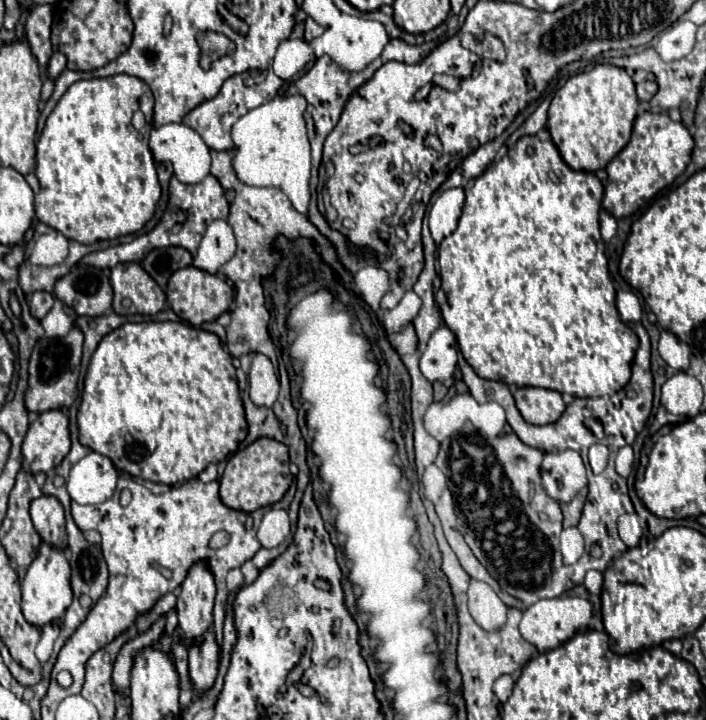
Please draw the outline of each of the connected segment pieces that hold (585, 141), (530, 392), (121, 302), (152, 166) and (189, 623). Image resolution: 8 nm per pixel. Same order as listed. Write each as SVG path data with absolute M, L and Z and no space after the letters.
M596 64L590 72L572 76L552 98L548 110L548 130L564 162L572 170L596 172L628 144L634 118L638 114L638 96L634 80L624 68Z
M532 386L516 388L514 398L516 398L516 406L520 414L530 424L556 422L566 408L562 394L556 390L546 390L546 388L532 388Z
M138 262L116 264L110 274L114 288L114 312L116 314L148 314L154 316L162 310L166 294L164 290L140 268Z
M116 74L108 78L74 82L48 116L36 144L38 154L34 172L40 180L40 192L34 200L36 218L80 244L112 240L116 236L138 232L154 216L160 200L160 184L156 176L156 162L148 146L148 134L136 130L130 120L136 110L142 110L150 124L152 108L154 96L148 84L144 84L140 78Z
M204 560L192 564L186 580L180 586L176 604L186 646L200 640L210 630L214 596L216 586L208 564L204 564Z

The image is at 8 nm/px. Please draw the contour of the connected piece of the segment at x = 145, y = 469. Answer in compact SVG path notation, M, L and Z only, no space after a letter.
M128 322L128 324L122 324L120 328L112 330L110 334L106 334L104 340L100 340L96 352L90 358L90 366L86 372L82 402L78 408L78 428L80 428L80 444L92 448L94 452L100 452L102 456L108 456L116 464L118 470L124 470L134 478L140 476L142 480L162 482L162 484L170 484L170 486L198 476L210 462L218 464L220 460L224 460L228 454L236 452L238 444L248 434L248 424L246 424L244 406L240 400L236 368L232 366L232 356L222 348L222 342L214 332L206 332L202 328L194 328L194 326L182 324L182 322L140 322L140 324Z

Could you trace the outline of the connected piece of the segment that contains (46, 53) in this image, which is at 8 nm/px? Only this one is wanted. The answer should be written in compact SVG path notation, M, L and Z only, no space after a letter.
M36 4L26 22L26 38L32 46L34 56L38 58L40 68L46 68L48 60L52 56L50 30L52 30L52 6Z

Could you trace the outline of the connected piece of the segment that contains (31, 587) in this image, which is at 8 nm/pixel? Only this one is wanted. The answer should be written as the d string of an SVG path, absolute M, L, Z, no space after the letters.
M40 542L36 548L36 558L28 566L24 580L22 580L22 612L26 620L38 628L60 620L72 602L72 588L70 588L70 564L60 548L52 548L50 544Z

